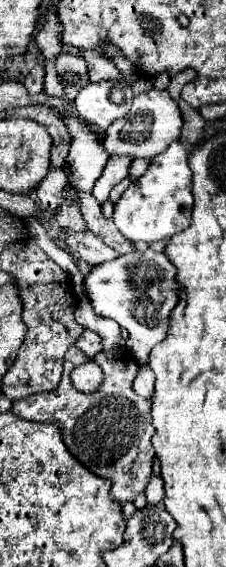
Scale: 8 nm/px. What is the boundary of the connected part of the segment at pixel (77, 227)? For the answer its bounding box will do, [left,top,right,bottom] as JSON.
[53,183,89,233]

